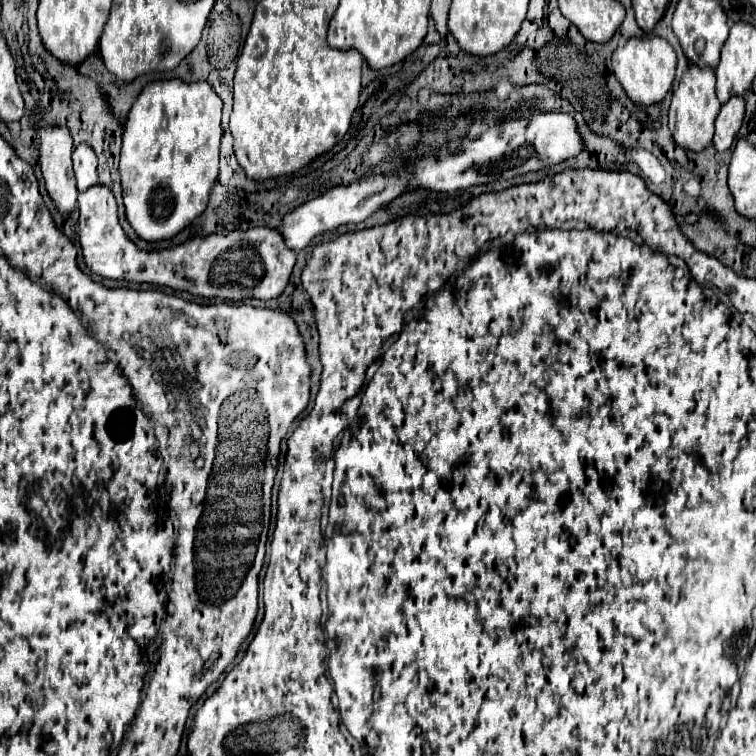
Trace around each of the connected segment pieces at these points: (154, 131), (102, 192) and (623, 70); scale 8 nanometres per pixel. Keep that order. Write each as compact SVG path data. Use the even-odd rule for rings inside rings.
M180 78L150 82L134 100L122 134L120 182L126 218L134 232L148 240L168 240L192 224L208 206L210 190L218 178L218 148L222 138L222 100L208 82L184 82Z
M94 186L78 194L80 226L78 236L86 266L102 278L124 280L134 284L154 284L182 290L202 298L224 300L272 300L278 298L292 274L296 252L284 244L280 232L270 228L252 228L234 232L234 236L210 234L194 236L176 248L144 252L124 234L118 222L116 200L108 186Z
M628 38L612 54L612 70L616 80L636 104L648 106L660 102L672 88L676 74L676 52L664 38Z

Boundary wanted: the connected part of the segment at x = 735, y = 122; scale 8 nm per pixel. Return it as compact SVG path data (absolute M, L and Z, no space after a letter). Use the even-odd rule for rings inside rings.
M734 96L726 104L722 104L718 116L716 116L716 132L714 132L714 146L718 152L726 152L732 142L736 140L736 134L740 130L744 118L744 98Z

